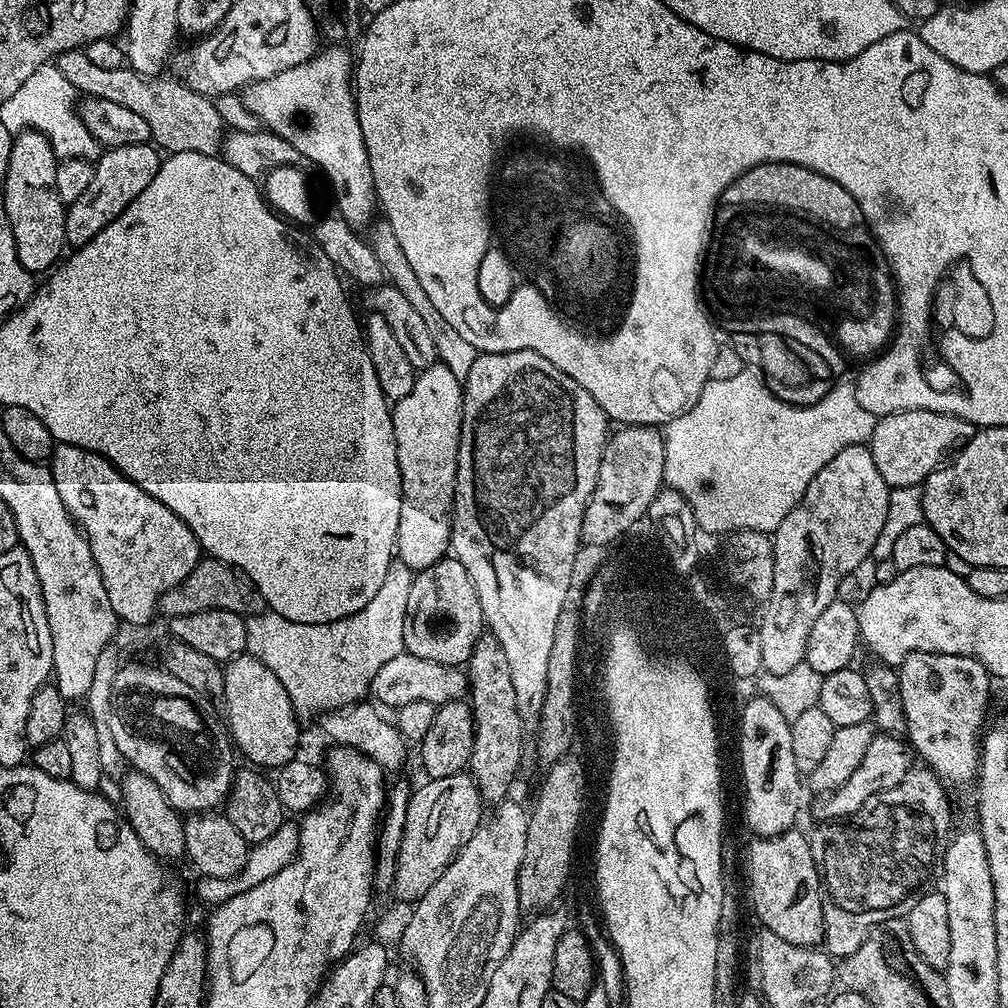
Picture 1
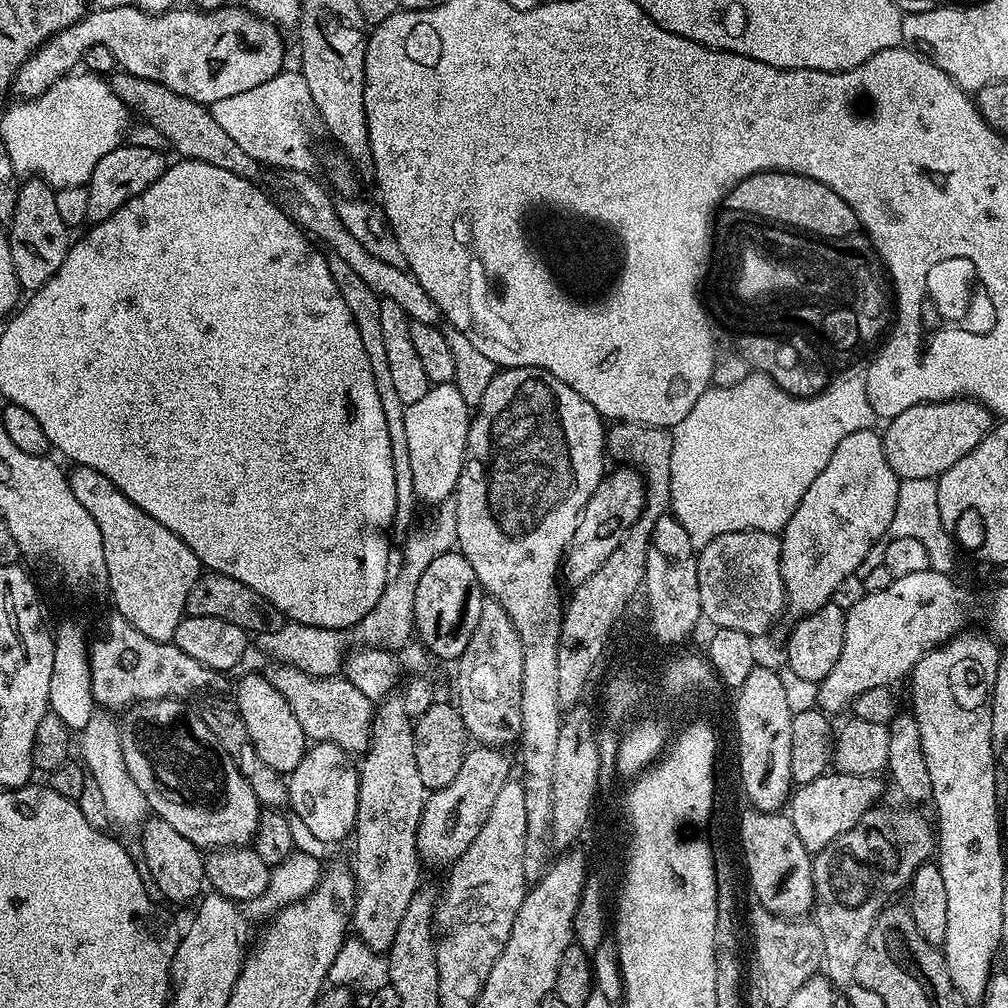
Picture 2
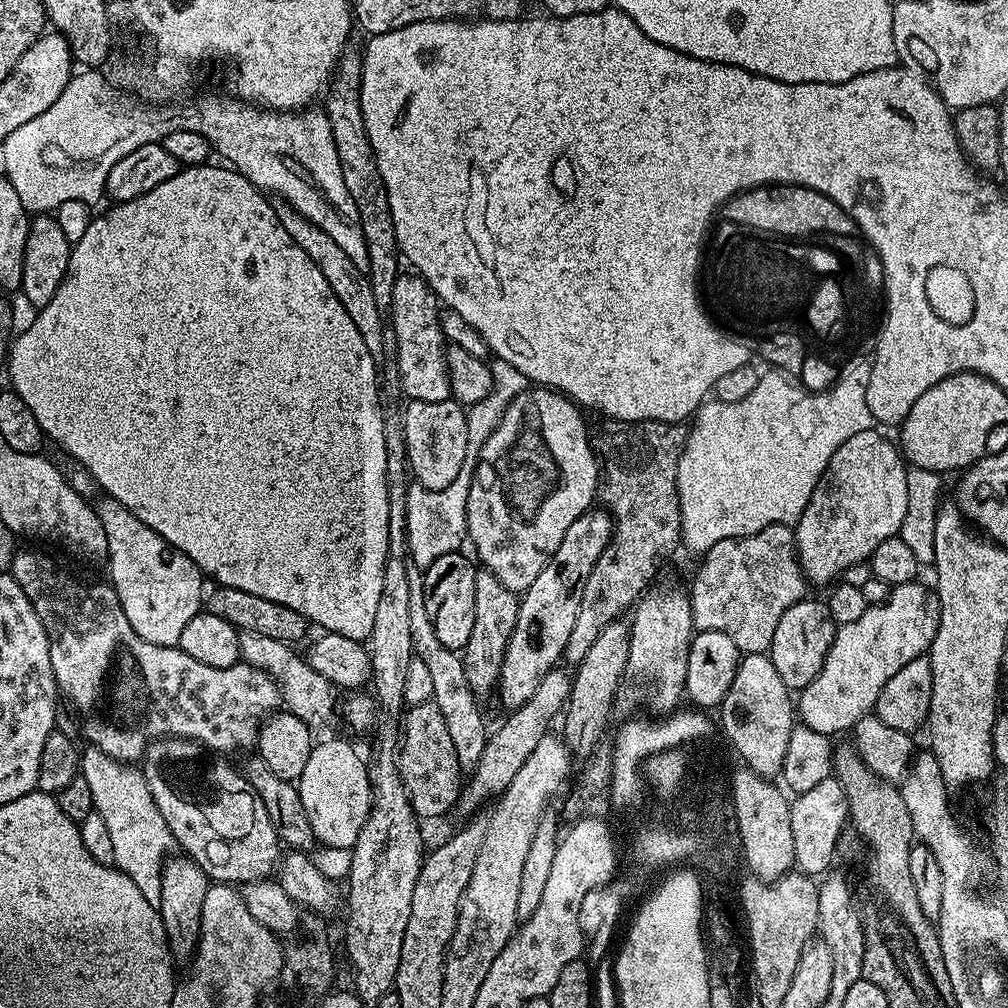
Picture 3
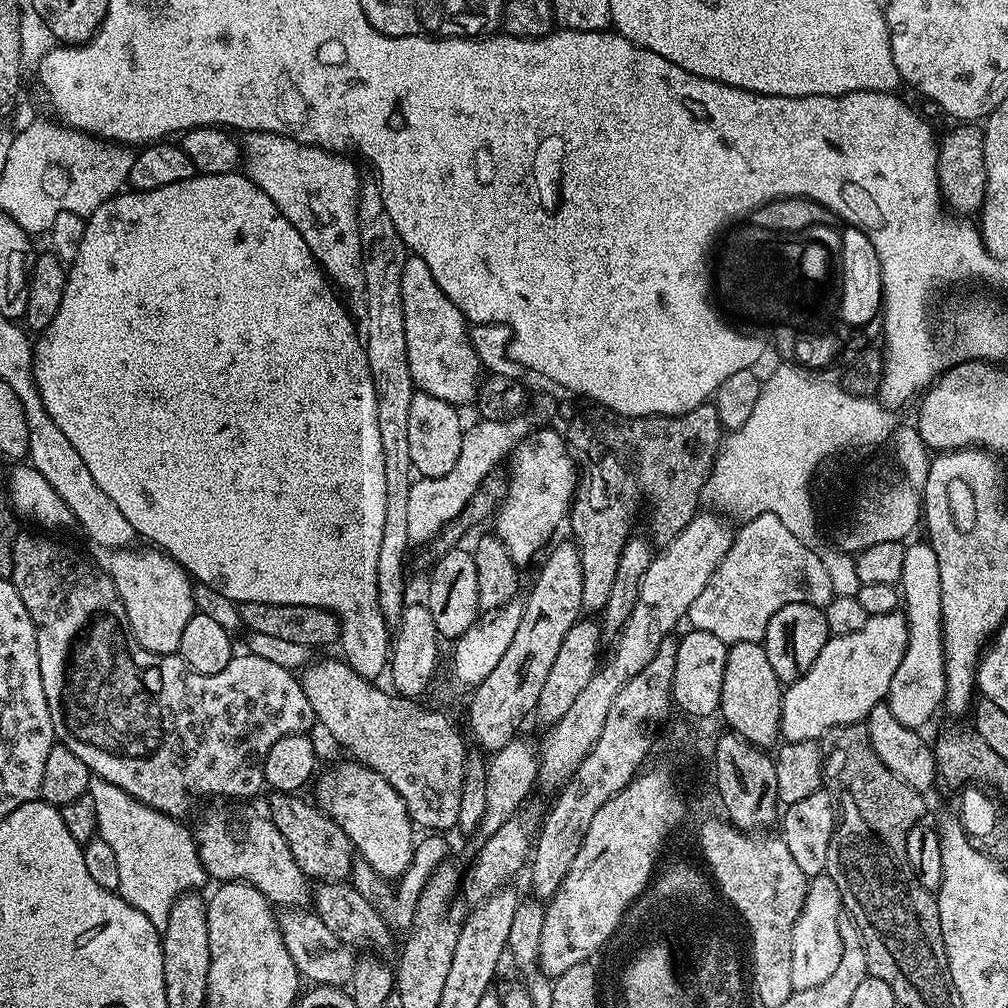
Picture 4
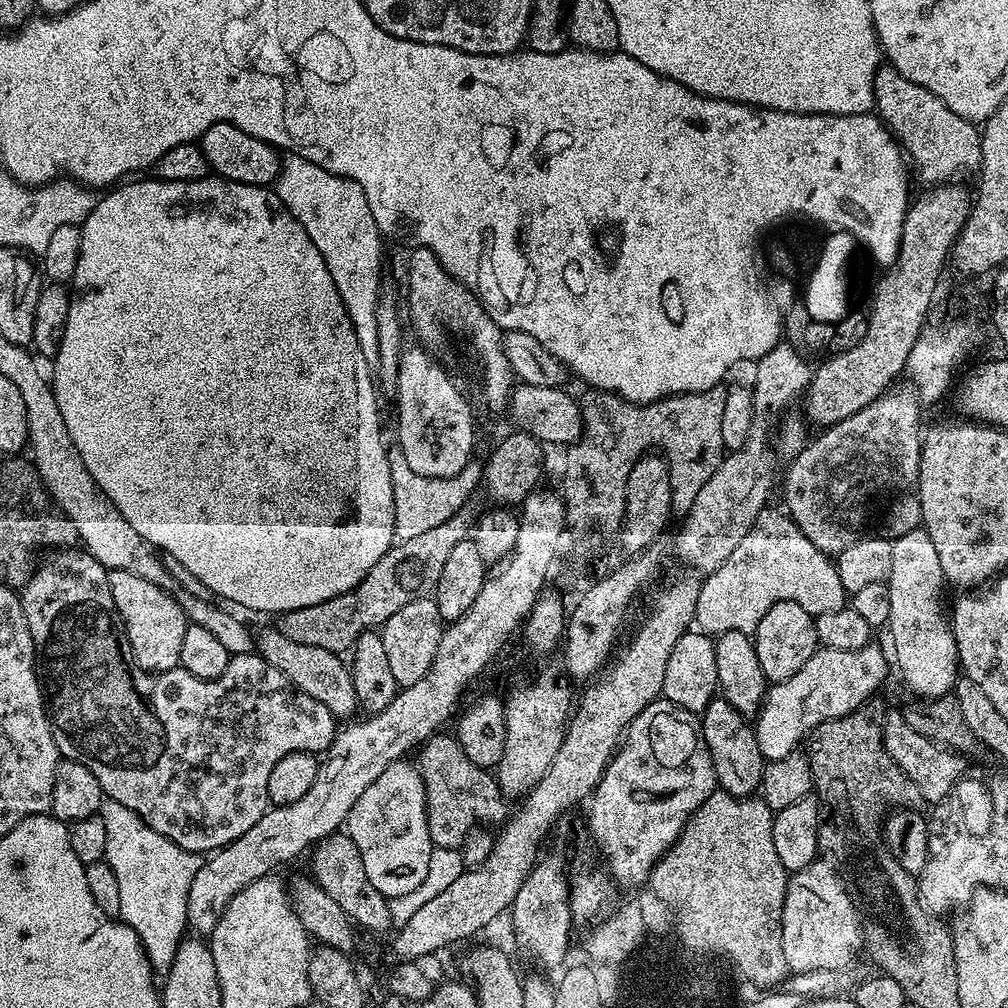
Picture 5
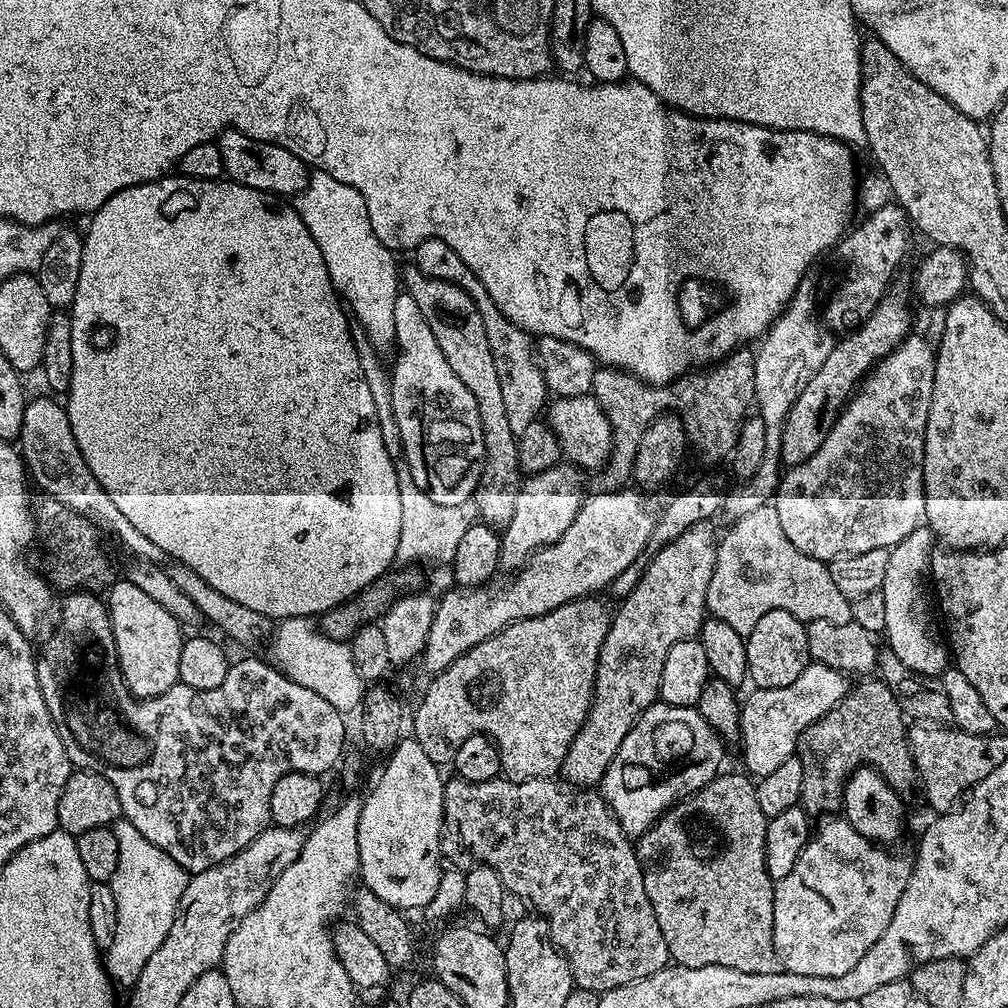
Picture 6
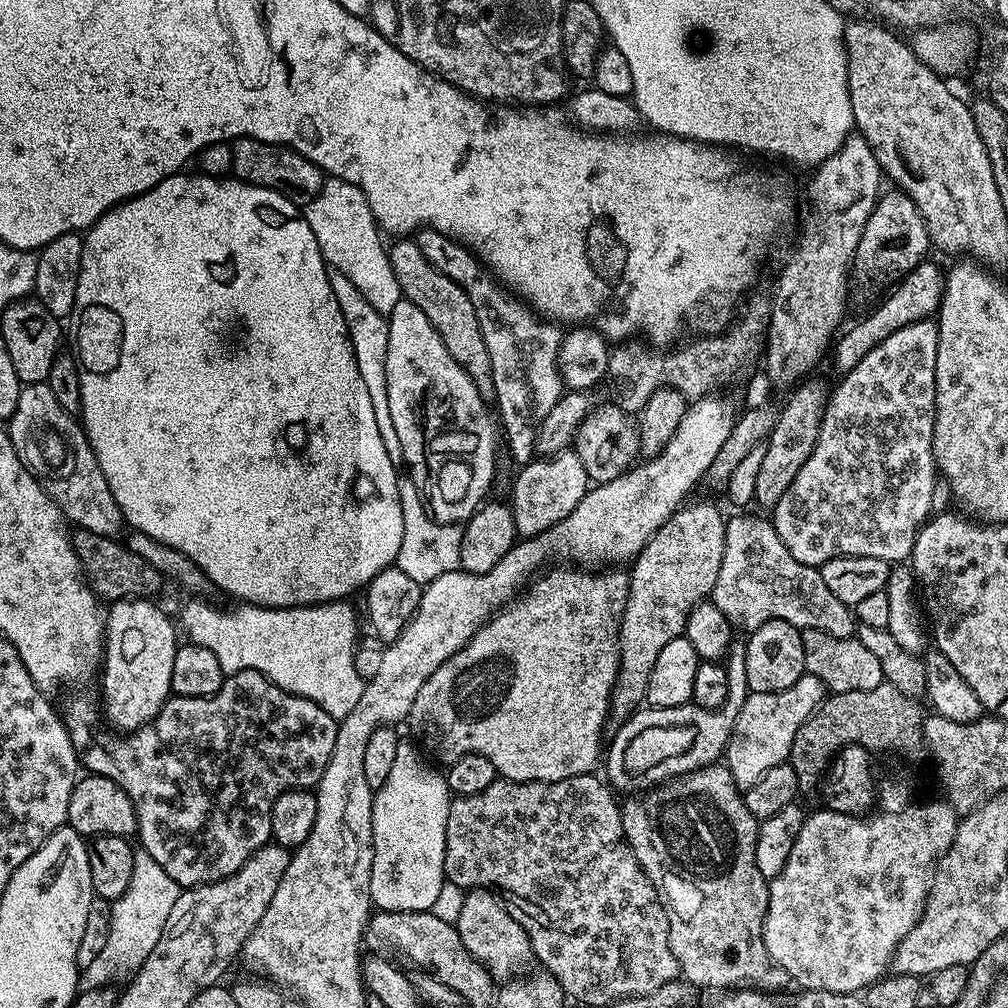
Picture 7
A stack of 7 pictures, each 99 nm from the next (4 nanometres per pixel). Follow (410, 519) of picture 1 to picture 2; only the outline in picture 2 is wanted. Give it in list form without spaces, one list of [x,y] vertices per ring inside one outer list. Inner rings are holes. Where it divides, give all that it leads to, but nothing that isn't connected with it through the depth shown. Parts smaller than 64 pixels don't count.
[[[455,383],[431,385],[428,392],[418,398],[418,402],[405,407],[407,449],[410,450],[410,467],[414,474],[414,494],[421,505],[439,506],[455,493],[458,478],[464,469],[469,419],[470,405],[462,398]]]

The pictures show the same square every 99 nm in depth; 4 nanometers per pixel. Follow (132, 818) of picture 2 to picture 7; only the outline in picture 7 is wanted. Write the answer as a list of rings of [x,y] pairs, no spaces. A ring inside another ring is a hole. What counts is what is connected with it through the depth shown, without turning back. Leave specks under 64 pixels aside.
[[[137,851],[134,858],[134,874],[130,874],[130,886],[126,886],[126,894],[111,901],[111,920],[107,943],[94,962],[86,966],[78,976],[80,992],[107,988],[120,980],[135,973],[150,958],[150,950],[158,946],[162,938],[162,930],[166,926],[166,918],[170,918],[170,910],[174,910],[174,902],[178,902],[182,889],[154,858],[146,851]]]

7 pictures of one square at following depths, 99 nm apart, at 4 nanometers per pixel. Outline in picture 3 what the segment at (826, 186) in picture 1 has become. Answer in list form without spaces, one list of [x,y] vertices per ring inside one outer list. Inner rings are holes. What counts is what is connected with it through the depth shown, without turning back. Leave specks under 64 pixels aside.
[[[799,184],[764,185],[750,188],[733,196],[723,204],[721,211],[733,220],[755,224],[757,227],[775,229],[780,232],[837,232],[847,234],[859,231],[857,224],[833,199],[813,188]]]

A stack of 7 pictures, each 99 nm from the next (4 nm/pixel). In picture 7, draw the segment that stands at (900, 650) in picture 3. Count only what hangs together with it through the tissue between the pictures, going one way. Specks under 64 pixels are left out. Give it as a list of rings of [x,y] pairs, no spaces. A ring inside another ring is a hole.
[[[807,674],[786,690],[748,693],[742,711],[738,713],[738,722],[734,722],[726,749],[726,763],[737,788],[743,790],[754,786],[754,782],[758,782],[766,770],[787,761],[794,734],[798,734],[798,726],[810,718],[825,695],[824,683]]]

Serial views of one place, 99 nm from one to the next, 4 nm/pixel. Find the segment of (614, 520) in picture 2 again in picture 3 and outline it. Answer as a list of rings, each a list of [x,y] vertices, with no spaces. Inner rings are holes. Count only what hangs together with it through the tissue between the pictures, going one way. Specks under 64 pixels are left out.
[[[589,510],[581,514],[562,534],[562,543],[558,550],[542,566],[542,574],[530,582],[530,586],[522,594],[520,609],[518,610],[518,622],[514,622],[514,634],[510,634],[510,642],[506,646],[506,654],[500,671],[500,682],[498,685],[498,697],[508,710],[521,708],[522,705],[532,699],[539,683],[546,674],[555,669],[561,663],[566,642],[570,642],[570,630],[574,630],[574,622],[578,618],[578,606],[582,606],[582,590],[586,590],[586,582],[590,578],[590,570],[602,558],[602,550],[612,541],[613,519],[607,511]]]

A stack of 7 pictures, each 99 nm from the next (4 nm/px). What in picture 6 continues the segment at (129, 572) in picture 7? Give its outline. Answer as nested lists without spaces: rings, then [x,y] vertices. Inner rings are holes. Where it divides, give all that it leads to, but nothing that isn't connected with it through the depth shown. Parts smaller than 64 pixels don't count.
[[[47,494],[41,495],[34,515],[39,535],[44,540],[44,548],[52,555],[52,576],[50,580],[57,589],[74,590],[79,586],[113,583],[112,560],[100,541],[101,531],[87,516],[79,516],[70,506],[58,502],[58,498]],[[60,587],[60,588],[59,588]]]

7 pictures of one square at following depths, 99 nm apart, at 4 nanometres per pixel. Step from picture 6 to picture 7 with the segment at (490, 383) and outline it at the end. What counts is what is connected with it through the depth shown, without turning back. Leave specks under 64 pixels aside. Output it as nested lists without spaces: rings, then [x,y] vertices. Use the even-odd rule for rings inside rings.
[[[396,238],[391,242],[393,244],[388,248],[390,270],[394,270],[394,278],[398,278],[401,297],[414,302],[414,306],[418,306],[418,310],[422,310],[422,314],[430,318],[430,326],[438,330],[454,362],[458,362],[470,374],[478,386],[480,395],[485,398],[495,397],[490,350],[486,350],[486,338],[482,338],[480,313],[476,311],[470,293],[462,290],[462,286],[458,286],[454,278],[442,274],[438,266],[431,264],[426,254],[422,254],[422,250],[416,245],[415,239]]]

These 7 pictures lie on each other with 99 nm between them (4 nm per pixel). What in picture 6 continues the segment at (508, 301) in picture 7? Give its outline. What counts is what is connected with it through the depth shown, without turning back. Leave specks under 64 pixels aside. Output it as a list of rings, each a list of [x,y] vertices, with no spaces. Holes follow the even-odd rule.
[[[438,238],[424,240],[414,249],[414,256],[416,256],[414,267],[422,270],[422,274],[430,278],[445,280],[466,290],[466,294],[470,294],[478,306],[478,314],[482,314],[482,322],[486,326],[486,338],[490,338],[490,354],[494,354],[494,366],[498,366],[498,378],[502,382],[502,398],[506,405],[506,415],[510,418],[510,430],[519,434],[522,430],[526,430],[526,426],[537,423],[539,416],[536,415],[539,412],[541,415],[545,411],[550,393],[544,384],[544,375],[540,365],[536,363],[533,337],[514,322],[506,319],[502,310],[494,306],[494,298],[486,294],[486,286],[478,282],[470,266],[466,266],[466,262],[462,262],[462,258],[458,258],[458,254],[454,254],[454,250],[446,246],[446,242]]]

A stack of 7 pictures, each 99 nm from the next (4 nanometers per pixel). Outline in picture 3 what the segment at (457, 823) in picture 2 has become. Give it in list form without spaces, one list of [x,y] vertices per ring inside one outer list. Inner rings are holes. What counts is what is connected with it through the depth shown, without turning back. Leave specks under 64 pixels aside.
[[[555,668],[546,674],[546,677],[539,683],[538,689],[532,695],[532,699],[527,700],[521,708],[515,709],[511,713],[512,716],[497,732],[493,731],[488,737],[482,758],[478,762],[478,766],[467,777],[466,783],[460,789],[460,799],[458,801],[459,811],[472,812],[475,808],[480,808],[488,799],[499,797],[510,786],[510,782],[514,782],[514,774],[518,774],[518,770],[522,770],[526,758],[530,758],[534,746],[538,746],[538,742],[542,742],[544,736],[549,735],[552,719],[561,715],[562,709],[567,705],[570,694],[572,693],[571,675],[562,671],[562,668]]]

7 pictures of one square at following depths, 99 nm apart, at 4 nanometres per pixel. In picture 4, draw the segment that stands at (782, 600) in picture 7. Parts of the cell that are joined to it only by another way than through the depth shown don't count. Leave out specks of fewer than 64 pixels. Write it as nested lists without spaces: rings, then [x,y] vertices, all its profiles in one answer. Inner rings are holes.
[[[758,514],[758,518],[743,521],[735,529],[730,550],[718,562],[714,574],[710,574],[710,582],[702,589],[702,594],[694,598],[694,606],[690,606],[686,620],[692,628],[706,630],[706,634],[714,634],[714,638],[722,638],[729,646],[740,643],[761,643],[766,634],[766,626],[782,606],[790,606],[794,602],[802,602],[810,606],[823,608],[832,600],[830,577],[826,574],[826,566],[822,566],[822,558],[814,554],[782,523],[782,518],[774,514]]]

